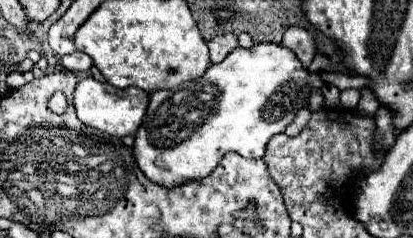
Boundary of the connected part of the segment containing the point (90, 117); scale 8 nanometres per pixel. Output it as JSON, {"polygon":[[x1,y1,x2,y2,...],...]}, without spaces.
{"polygon":[[92,76,82,78,74,90,74,106,76,106,78,118,88,126,92,126,108,136,118,136,118,138,134,134,140,128,144,112,148,108,148,100,150,100,150,94,140,88,118,90,108,82,94,80]]}

